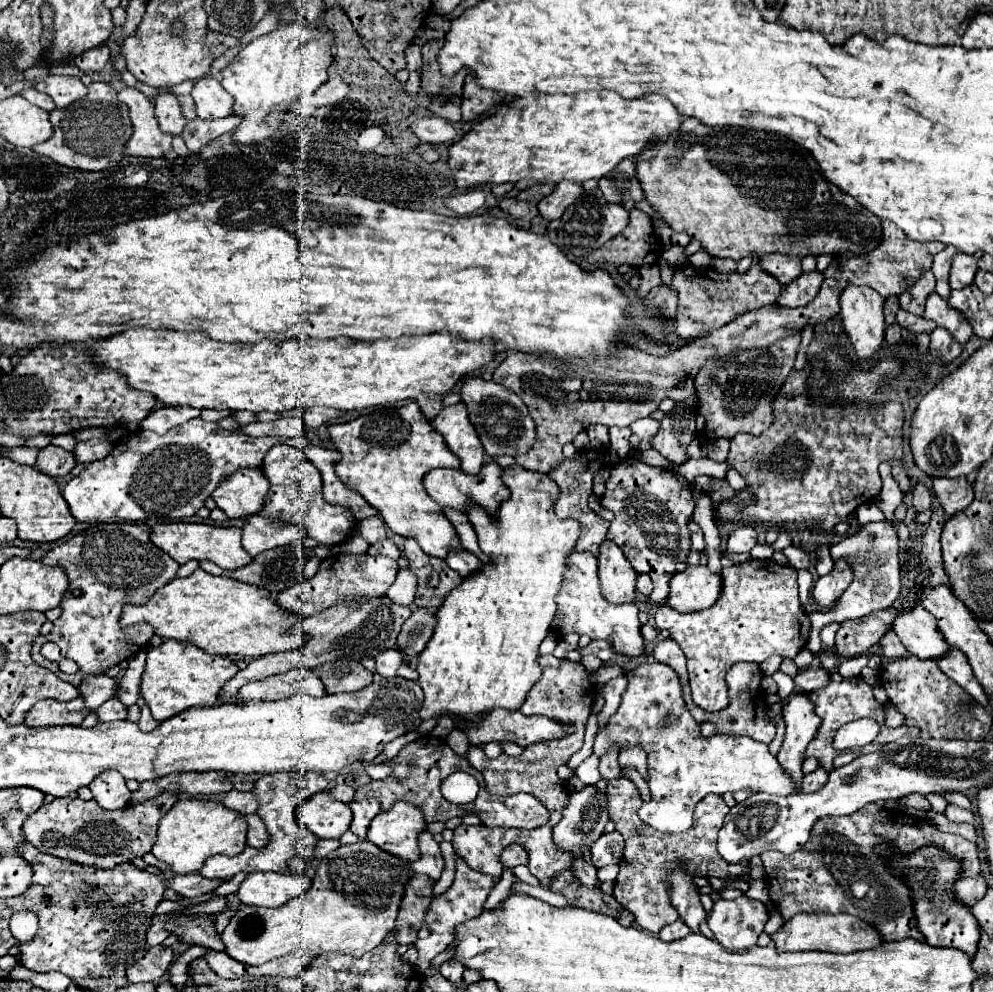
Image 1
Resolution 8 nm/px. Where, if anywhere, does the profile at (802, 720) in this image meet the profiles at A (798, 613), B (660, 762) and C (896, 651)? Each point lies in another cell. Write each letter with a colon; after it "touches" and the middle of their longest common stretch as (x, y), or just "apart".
A: apart
B: touches (785, 773)
C: apart

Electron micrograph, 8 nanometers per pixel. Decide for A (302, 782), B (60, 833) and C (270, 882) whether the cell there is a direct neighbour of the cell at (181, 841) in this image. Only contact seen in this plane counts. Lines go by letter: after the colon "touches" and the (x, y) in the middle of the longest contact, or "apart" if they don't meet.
A: touches (221, 854)
B: touches (159, 821)
C: apart

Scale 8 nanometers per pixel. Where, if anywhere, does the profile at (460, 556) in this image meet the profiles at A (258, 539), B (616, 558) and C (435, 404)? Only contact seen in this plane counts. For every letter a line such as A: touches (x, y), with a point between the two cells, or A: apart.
A: apart
B: apart
C: apart

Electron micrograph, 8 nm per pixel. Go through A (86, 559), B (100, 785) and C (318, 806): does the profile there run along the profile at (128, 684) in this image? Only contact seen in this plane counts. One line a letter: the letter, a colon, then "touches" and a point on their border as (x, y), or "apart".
A: touches (135, 653)
B: apart
C: apart

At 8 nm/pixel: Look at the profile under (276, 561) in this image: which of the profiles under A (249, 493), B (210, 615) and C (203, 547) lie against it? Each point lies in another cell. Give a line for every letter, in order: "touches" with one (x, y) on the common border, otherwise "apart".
A: apart
B: touches (249, 584)
C: touches (240, 566)

